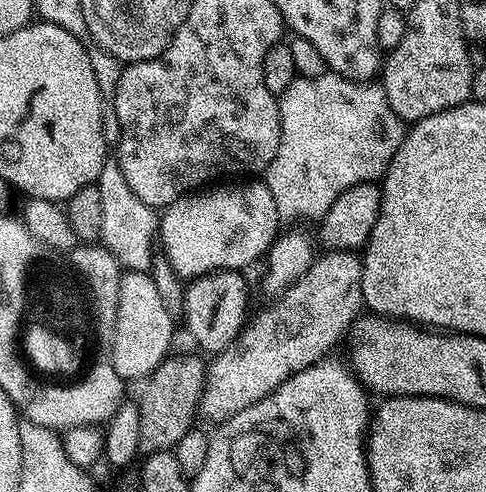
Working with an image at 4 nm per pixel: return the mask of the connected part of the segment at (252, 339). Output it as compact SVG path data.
M332 250L315 257L314 262L281 294L267 310L251 317L243 326L237 342L227 350L213 355L206 368L206 382L203 384L202 398L199 400L197 413L203 418L211 418L214 424L227 422L236 412L244 412L244 408L252 408L264 396L268 396L277 386L287 382L296 372L309 366L315 366L327 357L326 354L338 341L343 341L344 335L354 325L356 319L363 313L362 300L362 260L353 250Z

